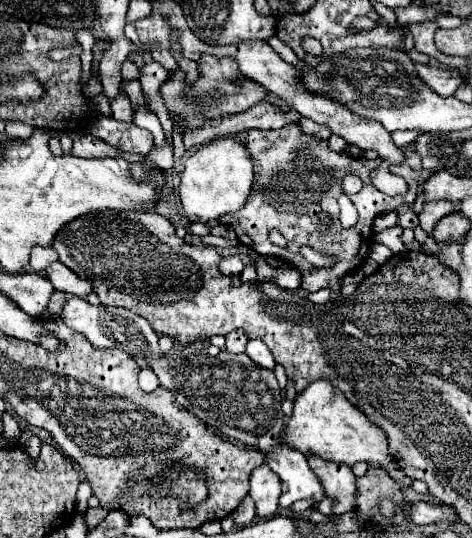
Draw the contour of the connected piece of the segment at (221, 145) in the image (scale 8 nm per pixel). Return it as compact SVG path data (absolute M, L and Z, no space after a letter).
M233 136L217 138L199 148L187 158L181 174L179 198L190 223L217 220L227 212L235 212L245 206L253 186L253 160L245 144Z

